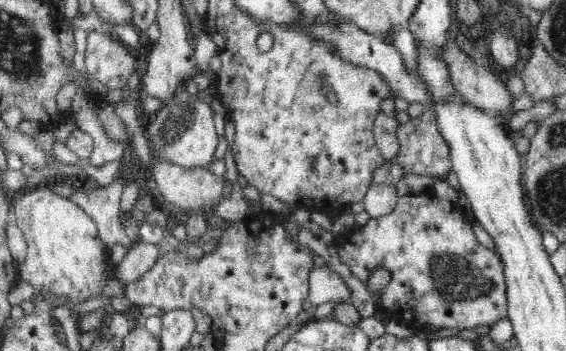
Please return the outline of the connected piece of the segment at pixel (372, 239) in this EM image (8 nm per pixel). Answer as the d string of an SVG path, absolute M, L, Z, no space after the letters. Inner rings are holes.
M436 195L425 196L399 196L395 209L383 217L364 217L357 229L345 235L339 235L334 242L335 246L339 248L338 254L341 261L347 265L349 271L357 279L360 279L365 286L367 286L367 279L369 275L380 267L390 273L389 283L381 290L381 293L374 298L377 305L385 307L387 314L395 321L401 323L411 323L418 321L422 324L433 324L437 328L453 328L461 330L474 330L477 324L491 326L499 320L505 319L508 313L508 302L506 294L505 274L503 274L503 262L501 258L483 245L473 232L472 221L465 216L465 210L459 203L449 202L448 200L437 198Z

